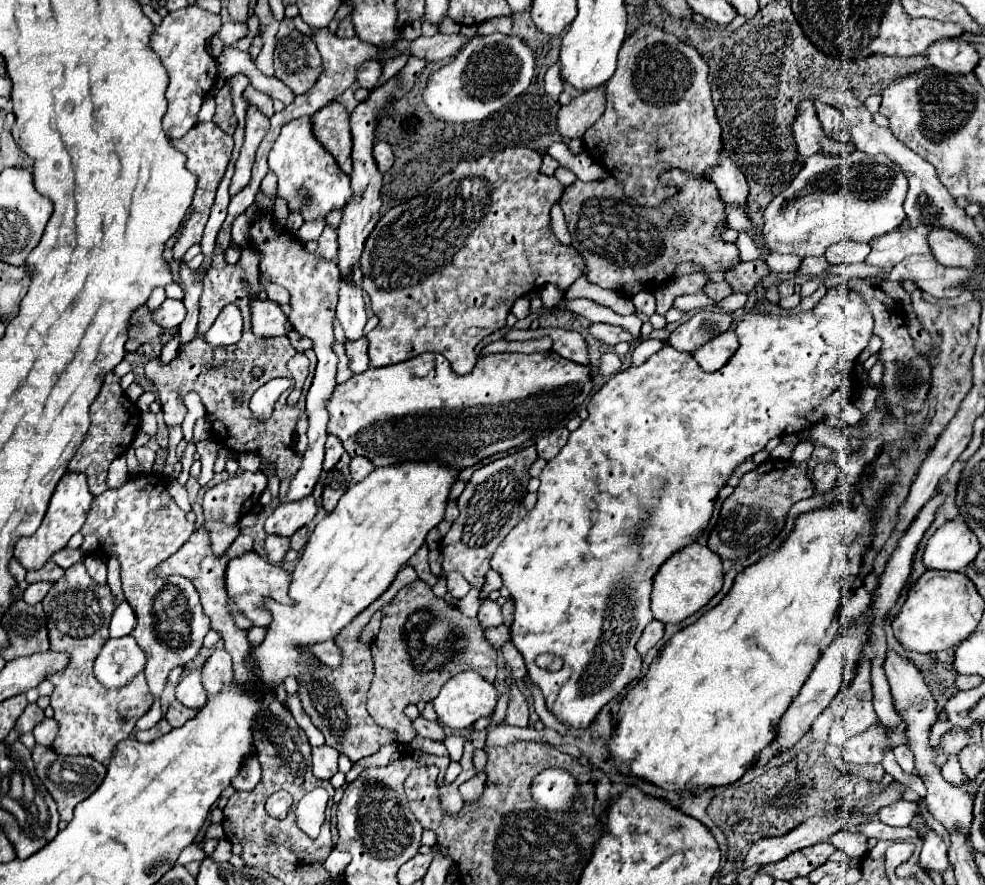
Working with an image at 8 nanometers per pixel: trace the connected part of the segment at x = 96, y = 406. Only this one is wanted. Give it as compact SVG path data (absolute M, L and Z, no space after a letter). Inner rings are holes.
M108 373L104 377L104 383L102 383L98 397L90 405L92 425L86 433L86 439L82 441L80 449L76 451L72 461L68 463L70 471L82 471L82 473L88 475L88 485L90 485L92 495L100 495L108 489L108 483L106 483L108 467L116 457L120 457L124 453L124 447L130 447L134 433L136 433L136 427L140 423L138 417L140 417L140 411L138 411L136 405L130 403L126 393L122 391L120 377L116 377L114 373Z

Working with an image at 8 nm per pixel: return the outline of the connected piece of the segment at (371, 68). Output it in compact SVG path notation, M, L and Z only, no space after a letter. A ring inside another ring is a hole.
M368 61L364 63L360 69L358 69L358 83L364 87L364 89L374 89L378 79L382 75L382 63L380 61Z

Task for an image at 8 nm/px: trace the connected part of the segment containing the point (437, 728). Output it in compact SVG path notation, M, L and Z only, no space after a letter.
M418 715L418 717L412 721L412 727L414 727L414 731L416 731L418 735L428 737L428 739L434 739L434 741L444 741L444 737L446 737L442 725L436 723L436 721L424 719L424 715Z

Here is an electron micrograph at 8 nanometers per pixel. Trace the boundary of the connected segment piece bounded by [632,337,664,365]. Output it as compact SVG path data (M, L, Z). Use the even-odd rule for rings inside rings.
M638 339L634 351L632 351L632 365L642 365L652 353L656 353L658 349L662 349L662 341L654 341L654 339Z

